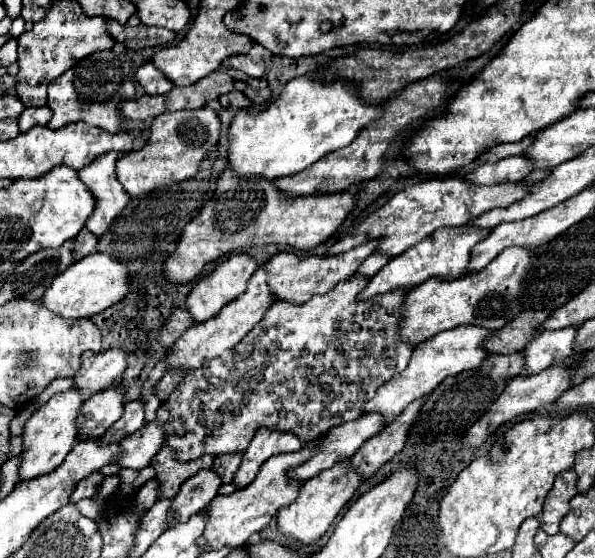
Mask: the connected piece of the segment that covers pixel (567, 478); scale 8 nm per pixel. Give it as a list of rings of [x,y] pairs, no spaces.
[[[565,471],[565,473],[559,473],[557,479],[555,479],[555,485],[553,489],[549,491],[549,495],[545,497],[545,503],[543,503],[543,511],[539,515],[539,521],[541,521],[541,529],[547,533],[547,535],[555,535],[559,533],[559,523],[561,519],[567,515],[569,511],[569,501],[571,497],[577,493],[575,491],[575,479],[577,475],[573,471]]]

